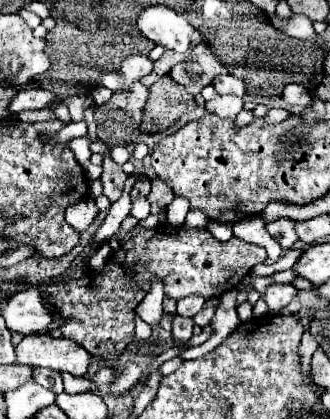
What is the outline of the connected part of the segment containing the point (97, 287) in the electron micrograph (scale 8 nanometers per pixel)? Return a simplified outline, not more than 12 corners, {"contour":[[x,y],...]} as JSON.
{"contour":[[158,226],[44,298],[62,336],[118,358],[154,276],[176,300],[234,290],[268,254]]}

